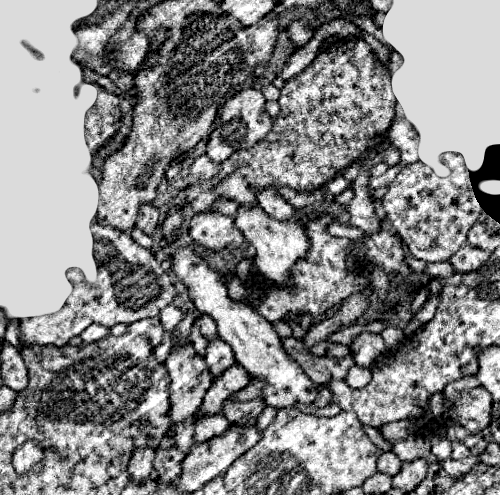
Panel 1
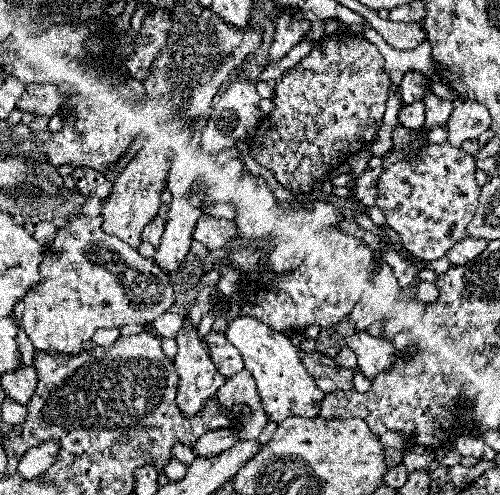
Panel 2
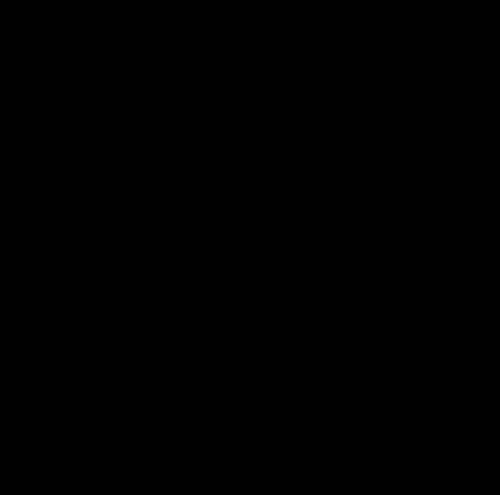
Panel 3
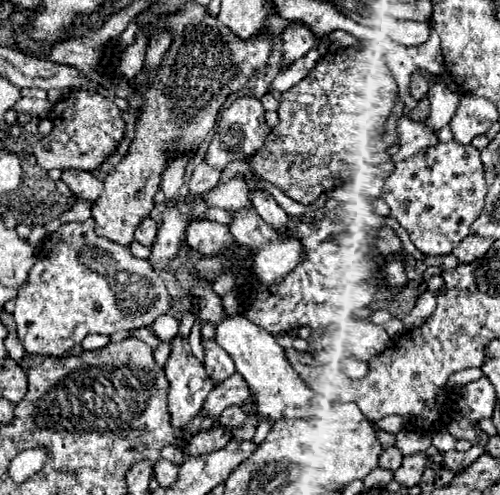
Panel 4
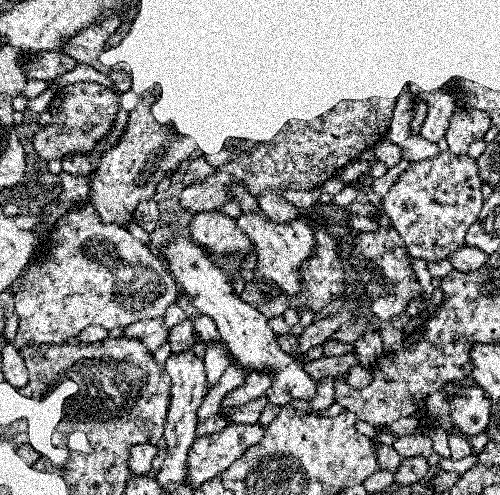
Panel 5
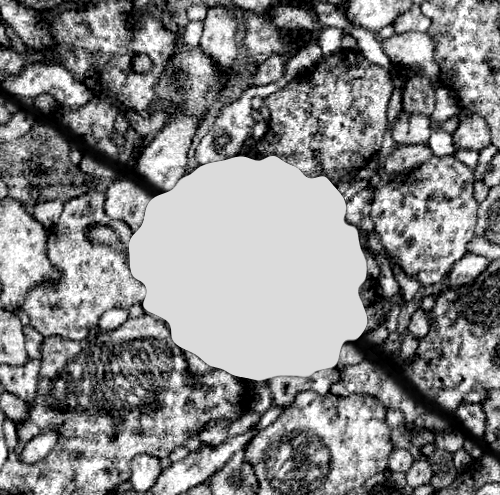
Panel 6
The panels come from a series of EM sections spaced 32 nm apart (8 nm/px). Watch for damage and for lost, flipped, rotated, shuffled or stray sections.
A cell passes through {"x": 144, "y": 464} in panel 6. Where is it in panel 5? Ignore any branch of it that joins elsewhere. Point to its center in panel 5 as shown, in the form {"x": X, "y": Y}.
{"x": 141, "y": 456}

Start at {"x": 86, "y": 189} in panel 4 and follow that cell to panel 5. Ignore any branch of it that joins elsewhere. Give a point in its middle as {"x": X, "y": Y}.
{"x": 78, "y": 164}

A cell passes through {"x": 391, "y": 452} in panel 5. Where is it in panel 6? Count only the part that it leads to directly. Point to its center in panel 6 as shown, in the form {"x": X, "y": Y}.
{"x": 401, "y": 460}

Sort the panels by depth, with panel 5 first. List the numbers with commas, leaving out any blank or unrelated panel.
5, 1, 4, 2, 6

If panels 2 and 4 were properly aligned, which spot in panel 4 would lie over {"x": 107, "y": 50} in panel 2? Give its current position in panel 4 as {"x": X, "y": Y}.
{"x": 112, "y": 64}

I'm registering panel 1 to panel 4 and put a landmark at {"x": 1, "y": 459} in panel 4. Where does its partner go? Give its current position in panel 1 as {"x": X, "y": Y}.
{"x": 3, "y": 450}

